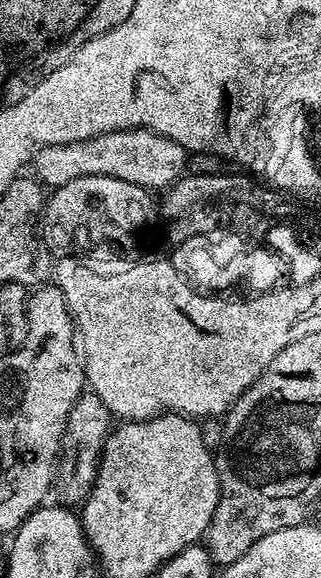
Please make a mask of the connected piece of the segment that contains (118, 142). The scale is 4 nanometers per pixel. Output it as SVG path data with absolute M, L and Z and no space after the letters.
M126 128L76 144L40 147L33 157L33 175L40 184L51 190L82 176L112 176L148 190L166 190L188 171L187 159L187 149L167 136L150 132L147 128Z

